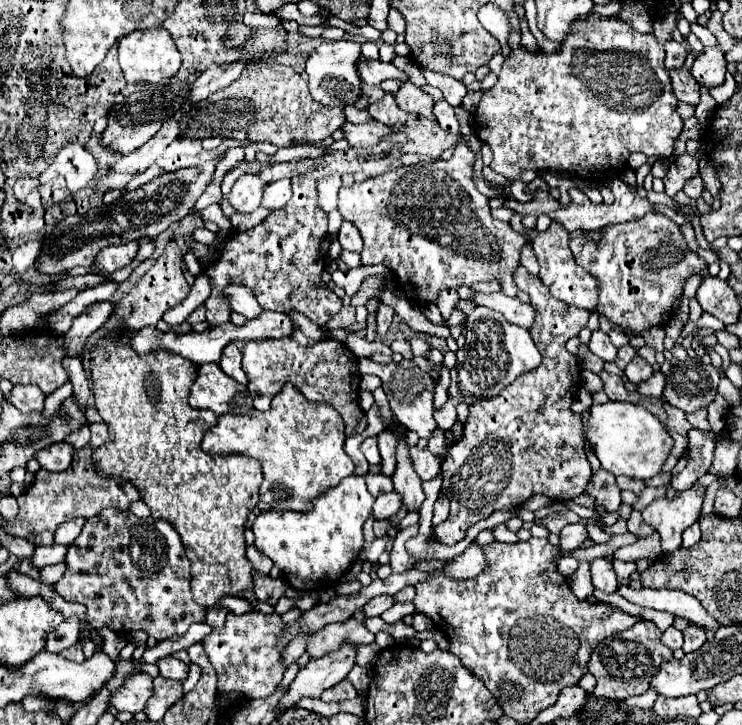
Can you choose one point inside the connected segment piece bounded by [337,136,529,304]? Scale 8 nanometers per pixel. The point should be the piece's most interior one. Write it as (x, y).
(427, 223)

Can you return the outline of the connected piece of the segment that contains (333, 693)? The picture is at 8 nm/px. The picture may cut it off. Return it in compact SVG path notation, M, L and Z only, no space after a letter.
M341 680L341 682L335 684L333 688L325 690L325 692L321 694L321 700L325 700L325 702L339 702L339 700L355 698L355 696L357 696L355 686L353 686L349 680Z

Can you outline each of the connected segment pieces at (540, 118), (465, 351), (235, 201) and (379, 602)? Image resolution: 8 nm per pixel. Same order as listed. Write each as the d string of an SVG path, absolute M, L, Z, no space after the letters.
M595 12L579 16L571 24L571 32L561 40L559 50L545 52L539 48L533 52L523 46L511 50L497 84L483 92L477 106L475 136L491 144L491 168L509 180L515 180L517 174L527 168L535 172L567 172L585 180L603 180L623 170L633 152L673 158L683 120L675 110L679 100L675 98L671 76L663 62L665 50L653 34L641 34L617 16L601 16Z
M477 306L465 322L467 344L457 350L457 364L451 368L449 400L443 406L445 414L451 414L457 404L475 404L479 400L489 400L501 394L515 378L537 368L541 364L541 354L531 340L529 330L511 324L503 314Z
M245 174L235 184L227 200L237 212L253 212L261 206L263 190L269 182L263 180L259 174Z
M377 596L365 604L363 612L365 612L365 616L381 616L387 608L393 606L393 602L395 602L393 596Z

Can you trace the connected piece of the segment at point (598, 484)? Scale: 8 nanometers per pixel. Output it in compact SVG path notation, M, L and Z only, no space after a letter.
M597 470L591 476L591 480L589 480L589 484L587 484L583 494L593 496L597 506L603 506L605 510L619 510L619 506L621 506L619 492L621 490L615 484L615 476L605 472L605 470Z

